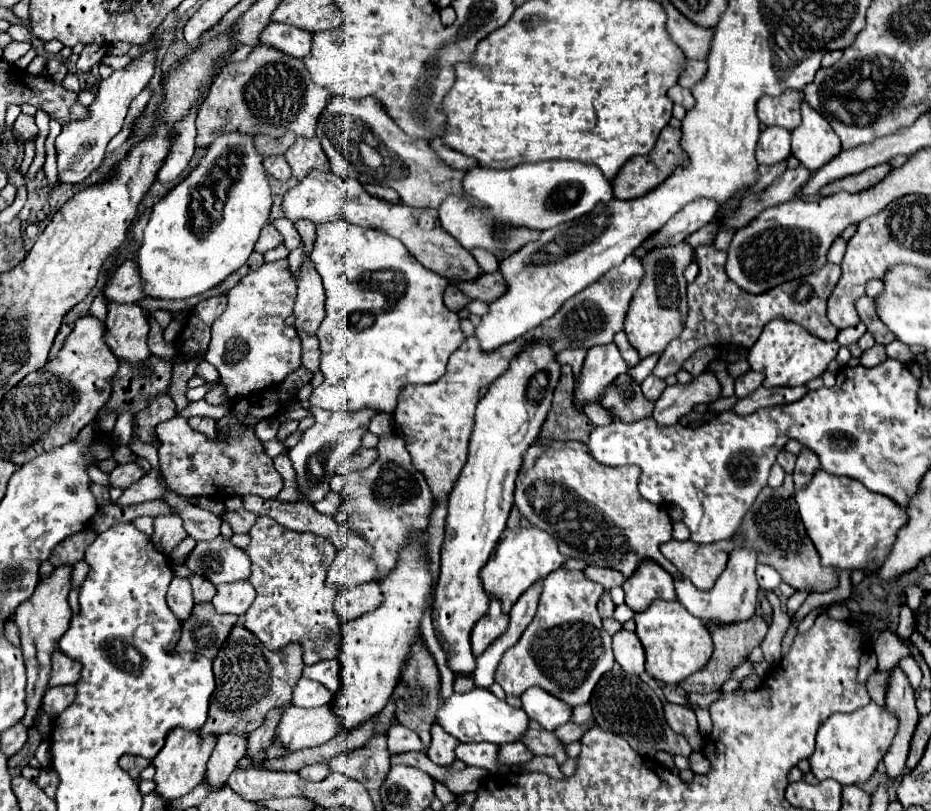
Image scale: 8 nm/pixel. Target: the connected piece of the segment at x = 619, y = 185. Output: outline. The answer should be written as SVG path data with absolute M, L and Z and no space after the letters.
M666 126L666 128L660 132L658 142L656 142L656 146L652 148L650 154L646 154L646 156L634 156L634 158L630 160L630 164L624 164L624 168L620 170L618 180L612 182L612 186L614 186L614 198L620 198L620 200L640 198L640 196L652 192L652 188L658 188L658 186L672 174L672 170L688 166L688 154L682 150L680 138L682 138L680 128Z

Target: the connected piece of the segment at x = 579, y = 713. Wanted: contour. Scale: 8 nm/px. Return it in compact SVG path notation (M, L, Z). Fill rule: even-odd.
M584 704L584 706L578 706L572 710L572 718L570 722L578 724L578 726L584 726L584 724L590 724L594 726L594 716L592 716L592 710L590 710L590 704Z

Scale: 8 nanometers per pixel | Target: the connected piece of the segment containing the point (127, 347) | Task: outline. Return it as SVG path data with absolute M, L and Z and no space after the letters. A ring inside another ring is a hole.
M108 302L108 314L106 314L106 344L112 348L112 352L132 364L140 364L150 356L150 350L146 346L148 338L148 320L138 304L118 304Z

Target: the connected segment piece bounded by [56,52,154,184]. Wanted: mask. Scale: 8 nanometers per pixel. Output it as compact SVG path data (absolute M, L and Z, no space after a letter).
M146 52L144 56L132 60L124 70L116 70L110 78L100 82L96 90L96 100L88 106L90 112L88 116L62 126L62 132L56 138L56 166L58 180L62 184L82 182L94 168L98 168L98 164L104 158L108 142L122 128L130 102L146 88L152 74L154 74L154 52Z

